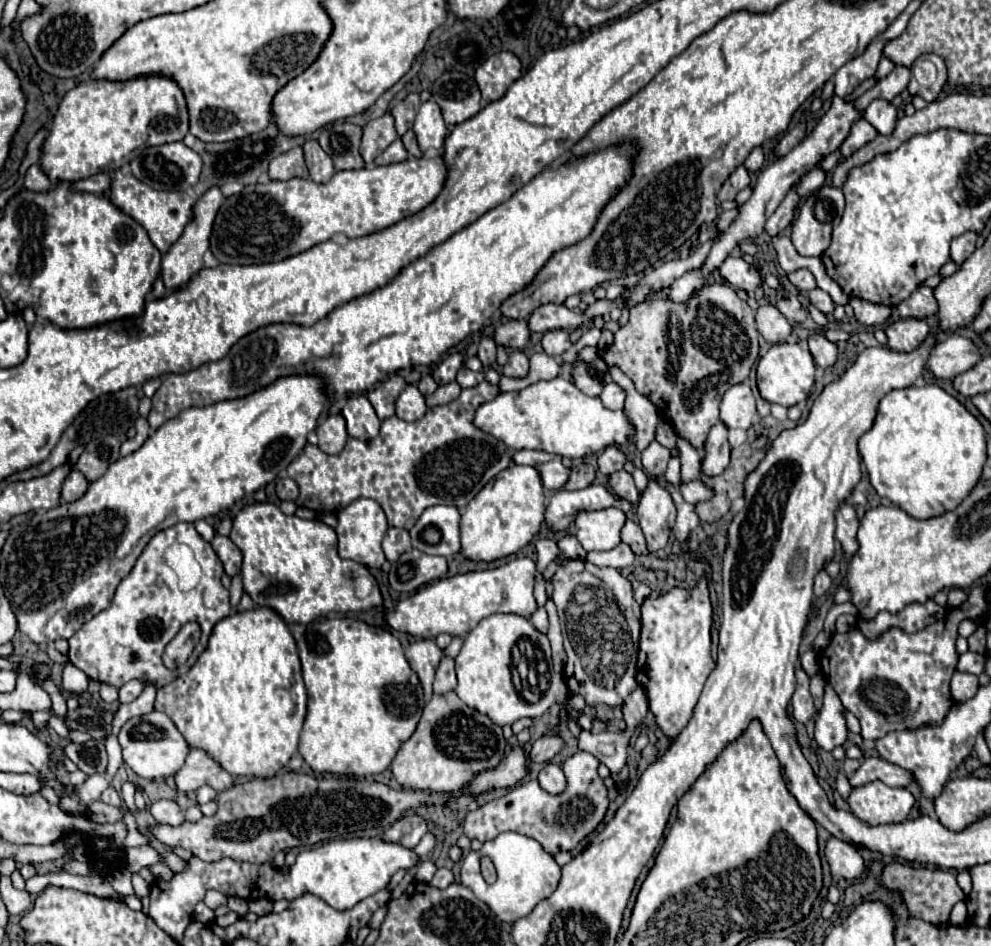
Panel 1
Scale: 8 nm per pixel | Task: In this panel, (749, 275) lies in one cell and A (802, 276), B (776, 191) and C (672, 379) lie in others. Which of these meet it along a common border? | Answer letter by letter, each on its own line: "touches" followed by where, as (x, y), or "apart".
A: apart
B: touches (724, 260)
C: touches (729, 284)

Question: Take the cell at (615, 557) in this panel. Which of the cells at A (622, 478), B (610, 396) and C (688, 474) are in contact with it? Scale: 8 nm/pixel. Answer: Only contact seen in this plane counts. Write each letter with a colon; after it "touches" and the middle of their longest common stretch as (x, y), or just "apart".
A: apart
B: apart
C: apart

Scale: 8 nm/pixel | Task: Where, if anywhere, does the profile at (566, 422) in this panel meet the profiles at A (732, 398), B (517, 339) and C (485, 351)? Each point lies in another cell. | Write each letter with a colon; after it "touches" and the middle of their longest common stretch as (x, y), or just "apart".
A: apart
B: apart
C: apart

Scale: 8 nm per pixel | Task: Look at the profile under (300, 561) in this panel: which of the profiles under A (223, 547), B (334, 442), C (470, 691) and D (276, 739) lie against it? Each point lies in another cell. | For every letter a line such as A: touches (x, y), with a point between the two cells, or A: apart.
A: touches (238, 549)
B: apart
C: apart
D: touches (276, 613)

